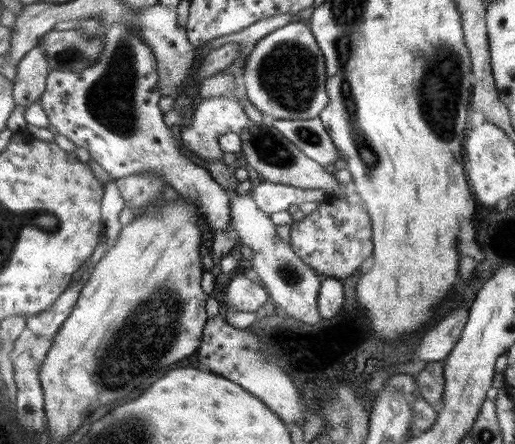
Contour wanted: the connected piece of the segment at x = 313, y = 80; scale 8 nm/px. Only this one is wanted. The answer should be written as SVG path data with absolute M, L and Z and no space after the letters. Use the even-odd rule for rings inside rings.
M300 21L262 37L245 59L243 74L247 98L268 121L315 119L328 105L324 57L310 27Z

